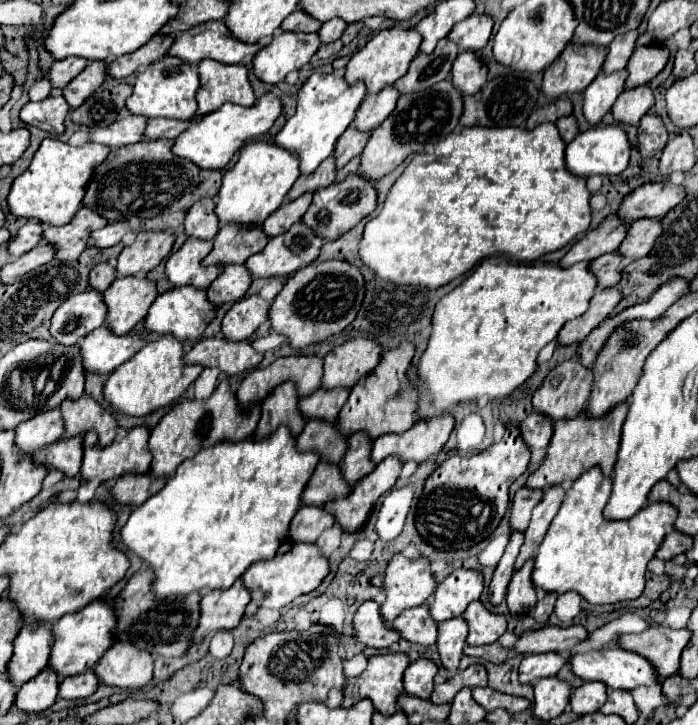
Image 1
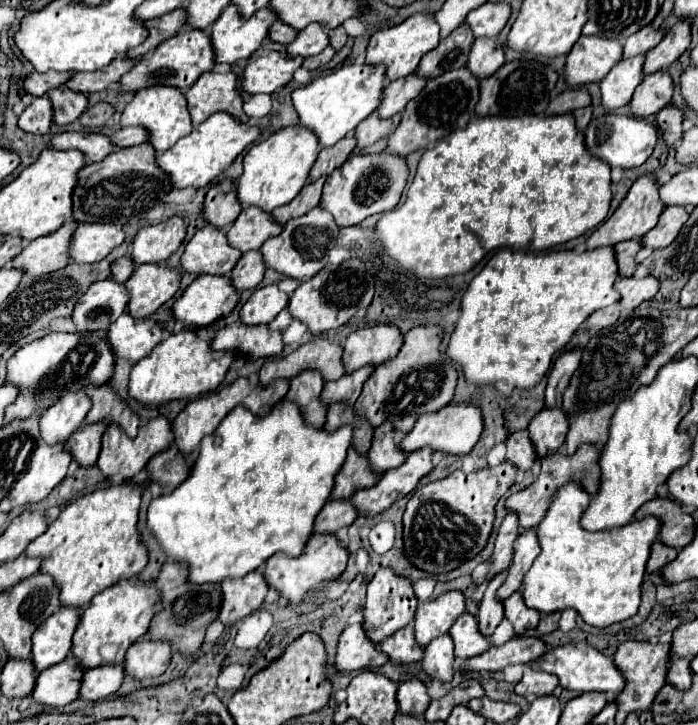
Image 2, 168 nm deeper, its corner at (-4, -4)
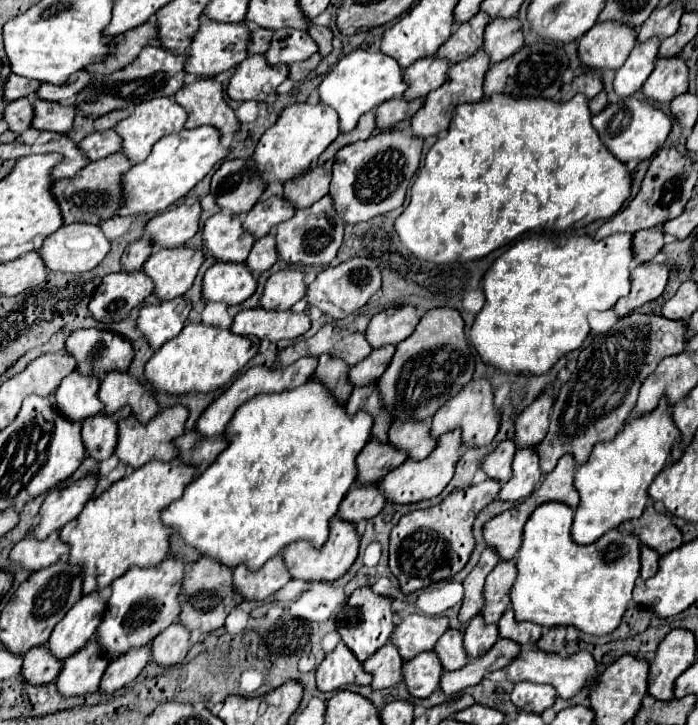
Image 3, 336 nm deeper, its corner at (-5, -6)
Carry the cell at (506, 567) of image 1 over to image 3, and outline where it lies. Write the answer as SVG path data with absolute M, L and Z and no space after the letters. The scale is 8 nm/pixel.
M475 615L475 617L469 621L467 629L465 629L463 643L465 643L467 655L477 657L477 655L487 653L487 651L495 645L497 639L499 639L497 625L495 625L495 623L485 623L483 615Z

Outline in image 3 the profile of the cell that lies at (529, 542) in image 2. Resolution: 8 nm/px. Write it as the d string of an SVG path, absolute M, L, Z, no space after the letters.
M515 559L511 561L499 561L497 567L489 573L485 583L485 605L481 609L485 621L497 623L499 617L509 609L511 599L509 591L517 579L517 565Z

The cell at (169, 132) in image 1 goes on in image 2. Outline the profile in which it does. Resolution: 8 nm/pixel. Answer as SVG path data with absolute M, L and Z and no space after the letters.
M124 127L124 129L118 129L114 131L112 135L108 135L108 139L118 147L134 147L134 145L142 145L146 141L146 129L142 127Z

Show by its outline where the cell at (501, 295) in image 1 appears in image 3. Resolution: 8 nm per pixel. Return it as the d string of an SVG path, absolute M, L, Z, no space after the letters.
M529 235L511 245L493 261L481 279L485 305L475 315L469 329L469 339L481 361L487 367L505 373L543 375L559 357L581 347L589 333L587 317L591 311L607 311L621 297L629 295L629 271L633 267L631 235L611 235L609 239L593 241L591 237L563 235Z

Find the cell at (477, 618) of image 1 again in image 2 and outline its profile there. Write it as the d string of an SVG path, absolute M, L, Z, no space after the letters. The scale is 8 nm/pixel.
M464 613L456 619L456 623L450 627L448 635L454 641L454 657L458 657L458 659L476 657L476 655L484 653L484 649L490 647L490 639L480 635L476 619L468 613Z

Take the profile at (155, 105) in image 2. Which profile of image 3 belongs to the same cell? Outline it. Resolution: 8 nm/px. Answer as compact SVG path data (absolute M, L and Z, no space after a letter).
M157 97L157 99L149 99L143 101L141 105L135 107L135 111L117 123L115 131L121 135L123 139L123 153L133 161L133 163L141 163L153 149L153 145L175 131L181 131L183 125L187 121L187 111L173 99L173 97Z

